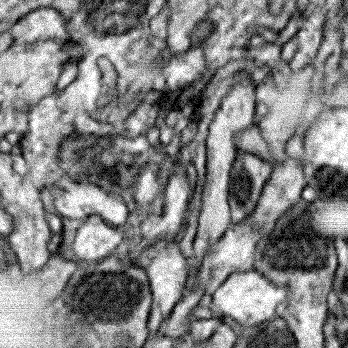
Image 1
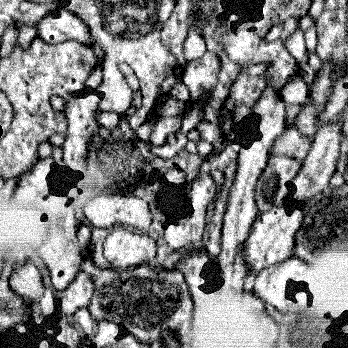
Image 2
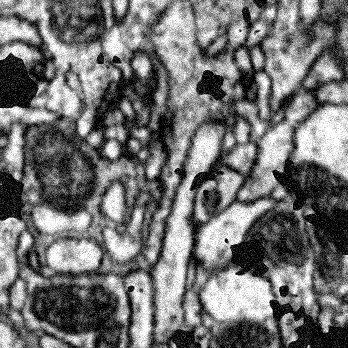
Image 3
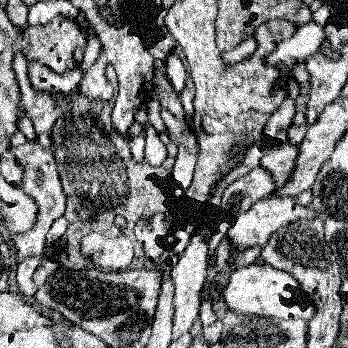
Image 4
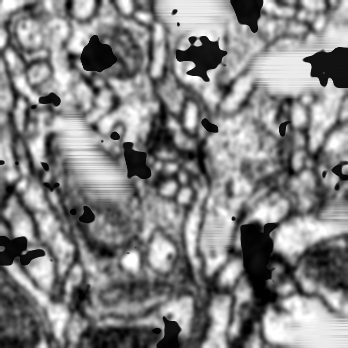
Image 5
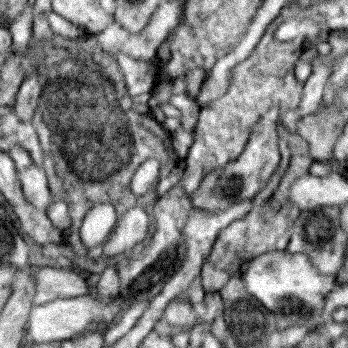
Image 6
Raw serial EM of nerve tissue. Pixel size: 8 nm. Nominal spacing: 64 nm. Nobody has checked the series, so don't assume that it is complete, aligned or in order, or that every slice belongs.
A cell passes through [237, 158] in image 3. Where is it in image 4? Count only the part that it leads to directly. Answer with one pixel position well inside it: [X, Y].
[282, 163]

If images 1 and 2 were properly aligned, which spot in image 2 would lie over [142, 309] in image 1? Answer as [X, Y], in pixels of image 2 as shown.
[185, 312]

